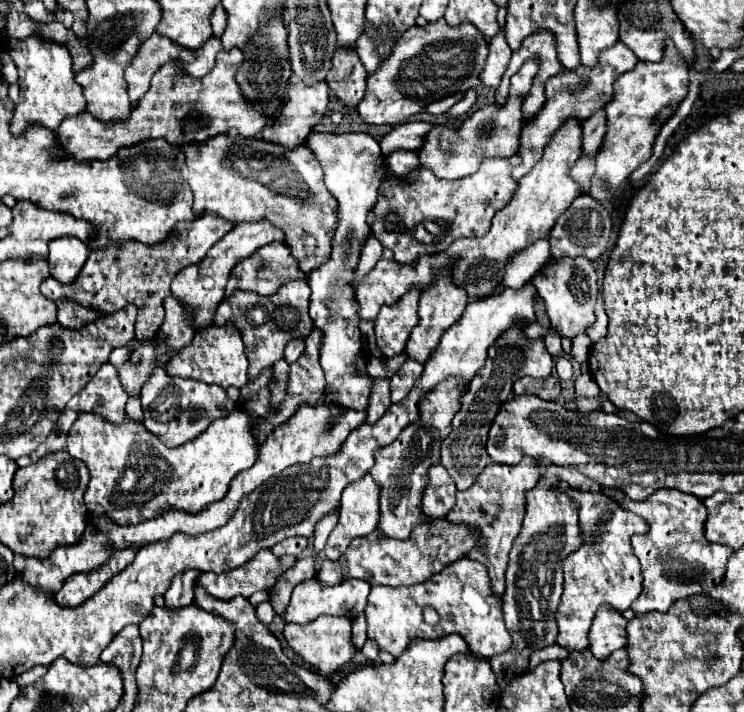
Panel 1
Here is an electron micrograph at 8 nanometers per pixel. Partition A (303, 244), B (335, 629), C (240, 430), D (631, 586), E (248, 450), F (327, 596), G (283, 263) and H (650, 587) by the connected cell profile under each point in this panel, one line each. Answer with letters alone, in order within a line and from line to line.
A
B
C E
D
F
G
H

